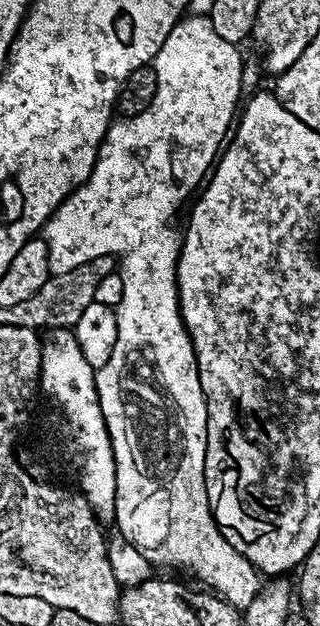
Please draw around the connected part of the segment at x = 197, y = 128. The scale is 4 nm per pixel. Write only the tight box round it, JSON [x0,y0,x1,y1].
[42,17,262,608]

